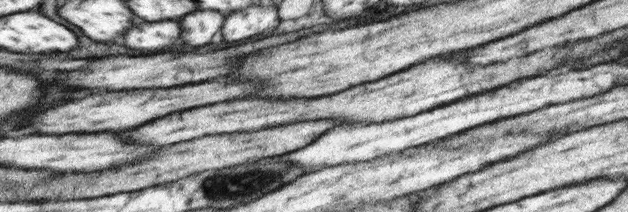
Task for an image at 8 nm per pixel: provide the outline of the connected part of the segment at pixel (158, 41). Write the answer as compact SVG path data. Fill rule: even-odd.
M141 20L141 24L137 24L133 32L129 32L129 40L125 40L125 46L137 48L143 54L155 54L155 52L171 50L179 34L181 34L181 26L173 20L163 20L163 22Z

